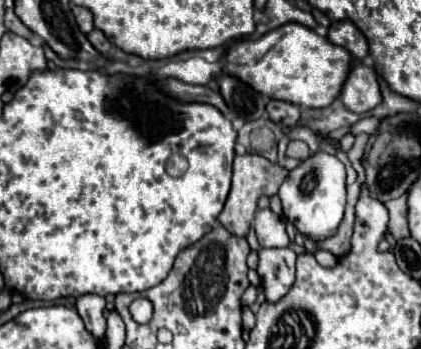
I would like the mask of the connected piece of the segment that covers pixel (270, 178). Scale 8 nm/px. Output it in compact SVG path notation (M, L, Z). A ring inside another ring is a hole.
M243 154L235 156L233 162L233 180L231 180L231 192L227 196L225 208L219 214L219 222L235 236L245 236L249 232L249 226L253 222L253 216L257 212L257 200L265 194L277 194L281 182L287 178L287 170L279 164L269 162L267 158L259 154Z

